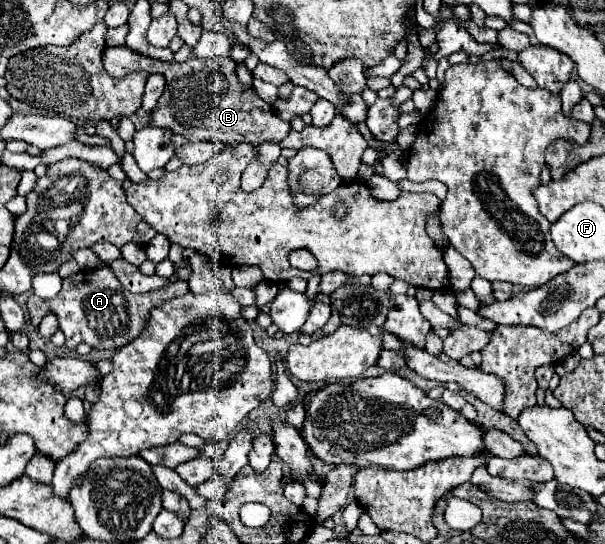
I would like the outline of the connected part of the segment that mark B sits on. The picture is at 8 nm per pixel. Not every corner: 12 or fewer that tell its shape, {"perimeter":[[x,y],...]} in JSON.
{"perimeter":[[106,48],[122,79],[160,72],[152,126],[190,142],[280,142],[290,122],[232,58],[160,62]]}

